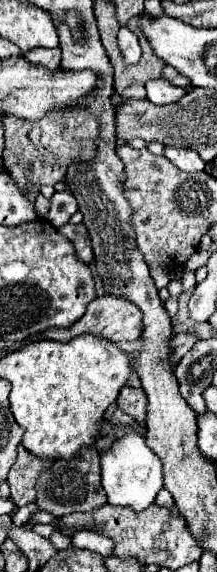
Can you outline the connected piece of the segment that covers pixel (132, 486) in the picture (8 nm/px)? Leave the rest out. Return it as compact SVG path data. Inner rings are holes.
M131 426L123 430L123 436L115 436L111 446L101 452L101 484L107 492L109 504L127 506L133 510L145 510L151 506L157 492L163 488L161 460L147 448L143 436Z

